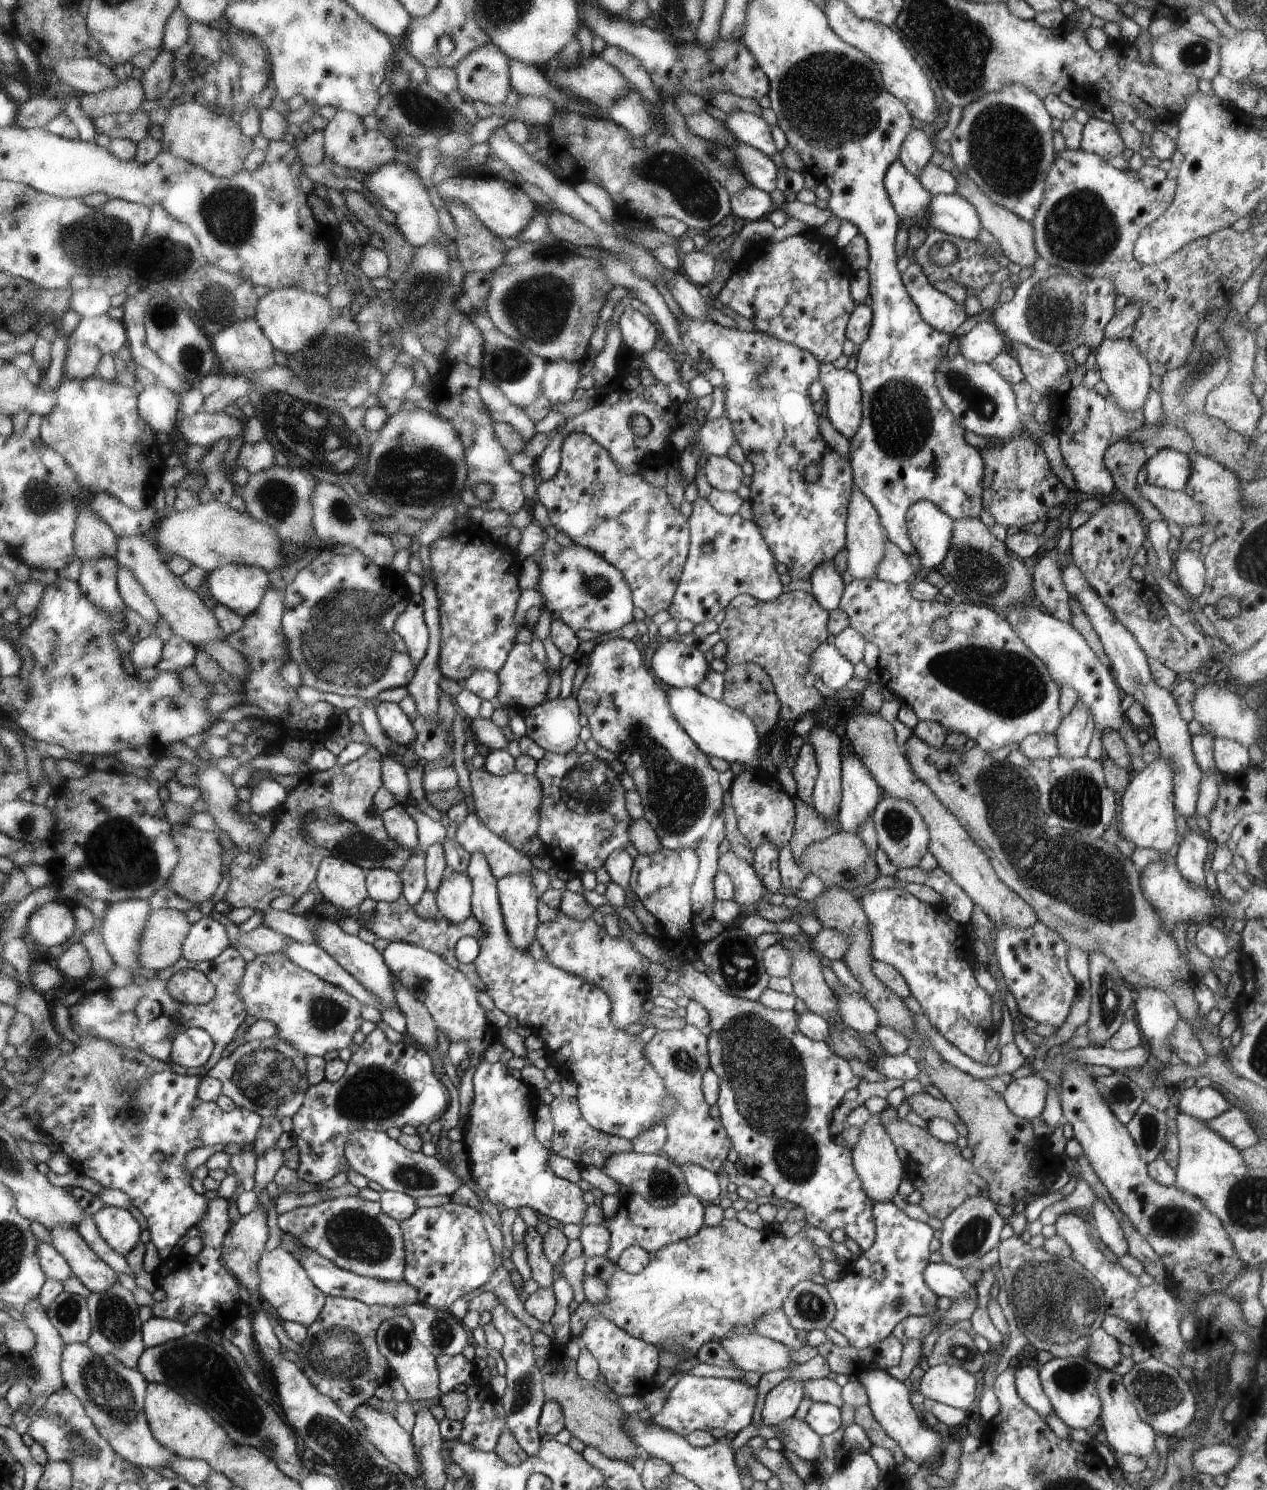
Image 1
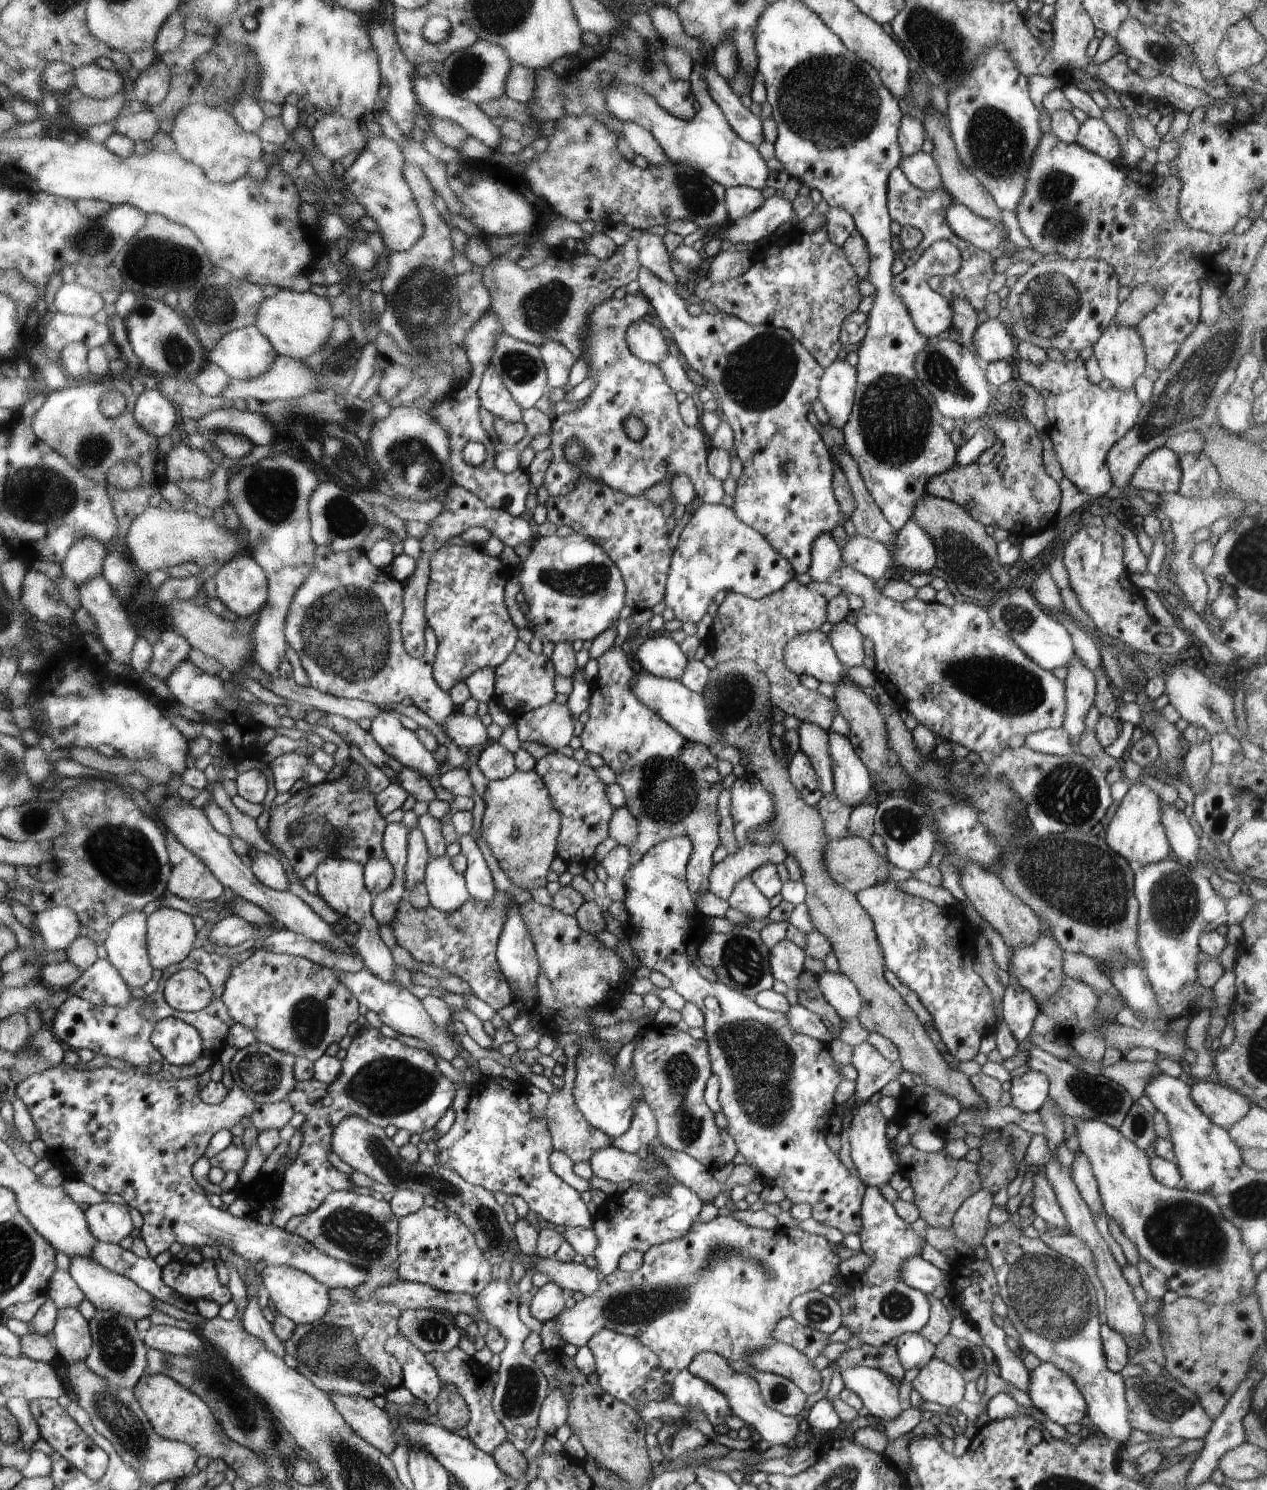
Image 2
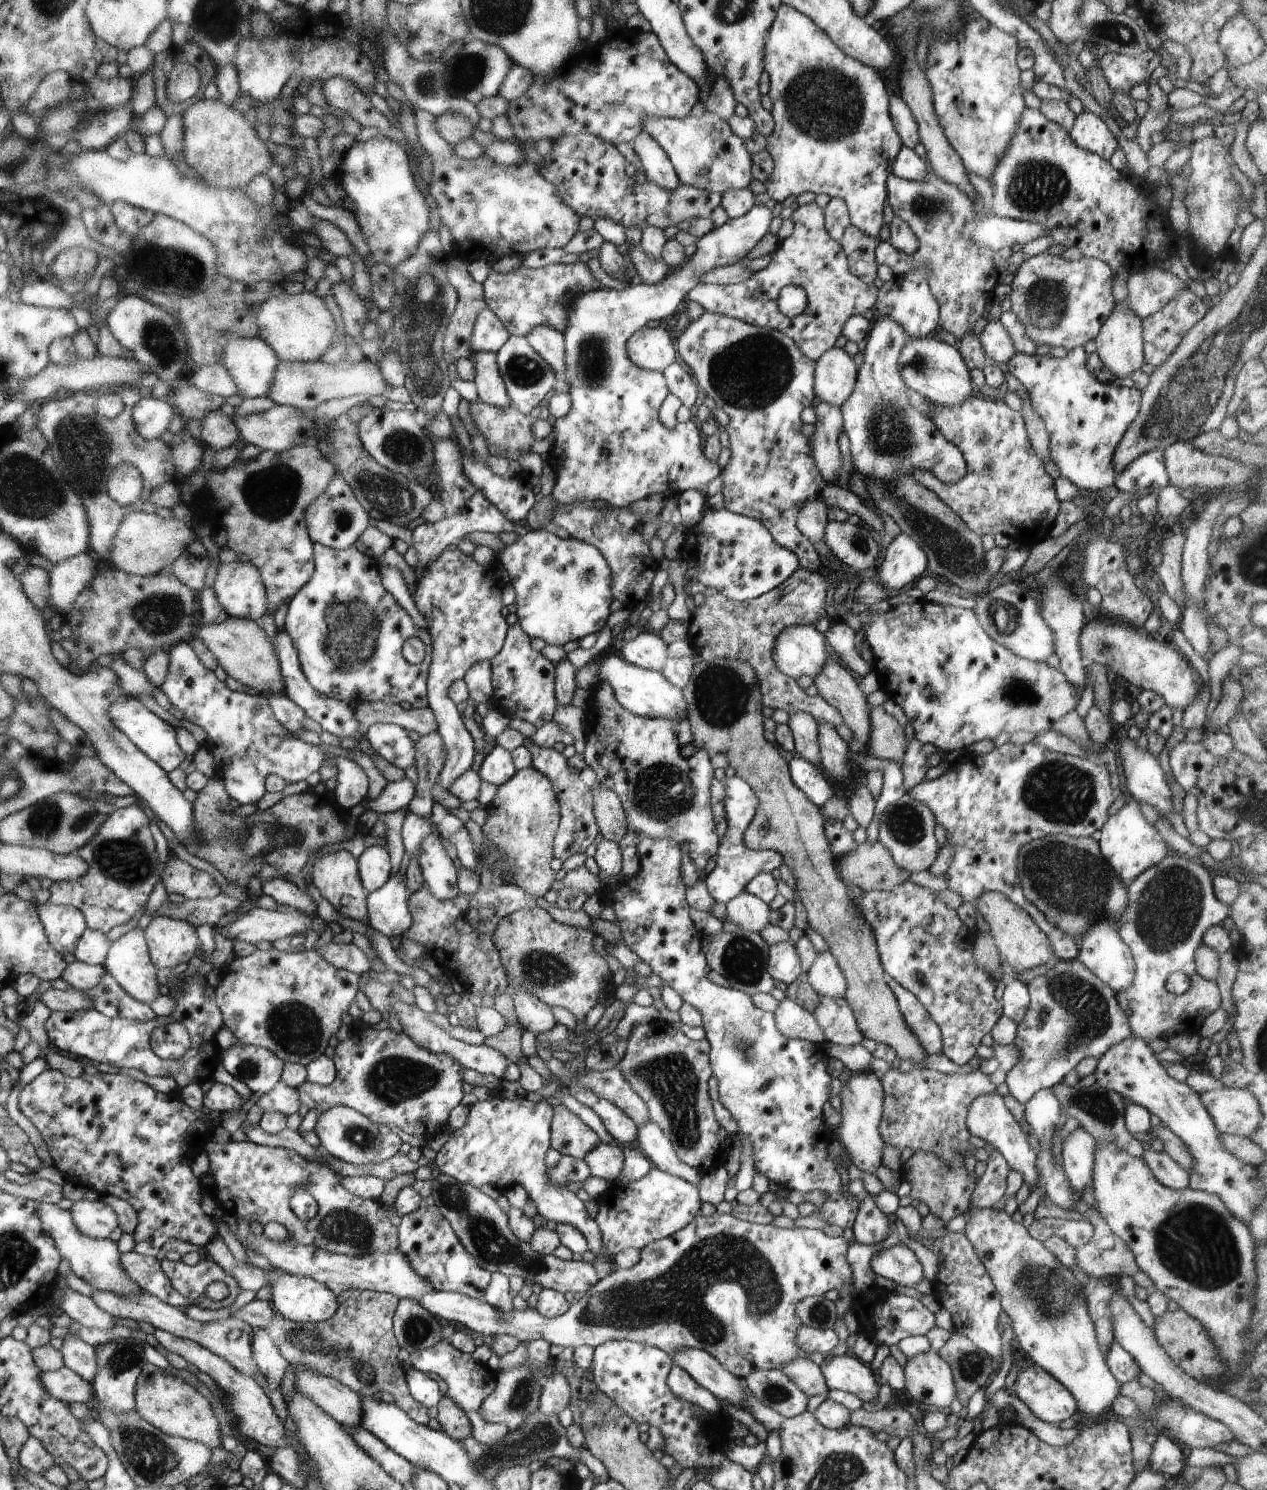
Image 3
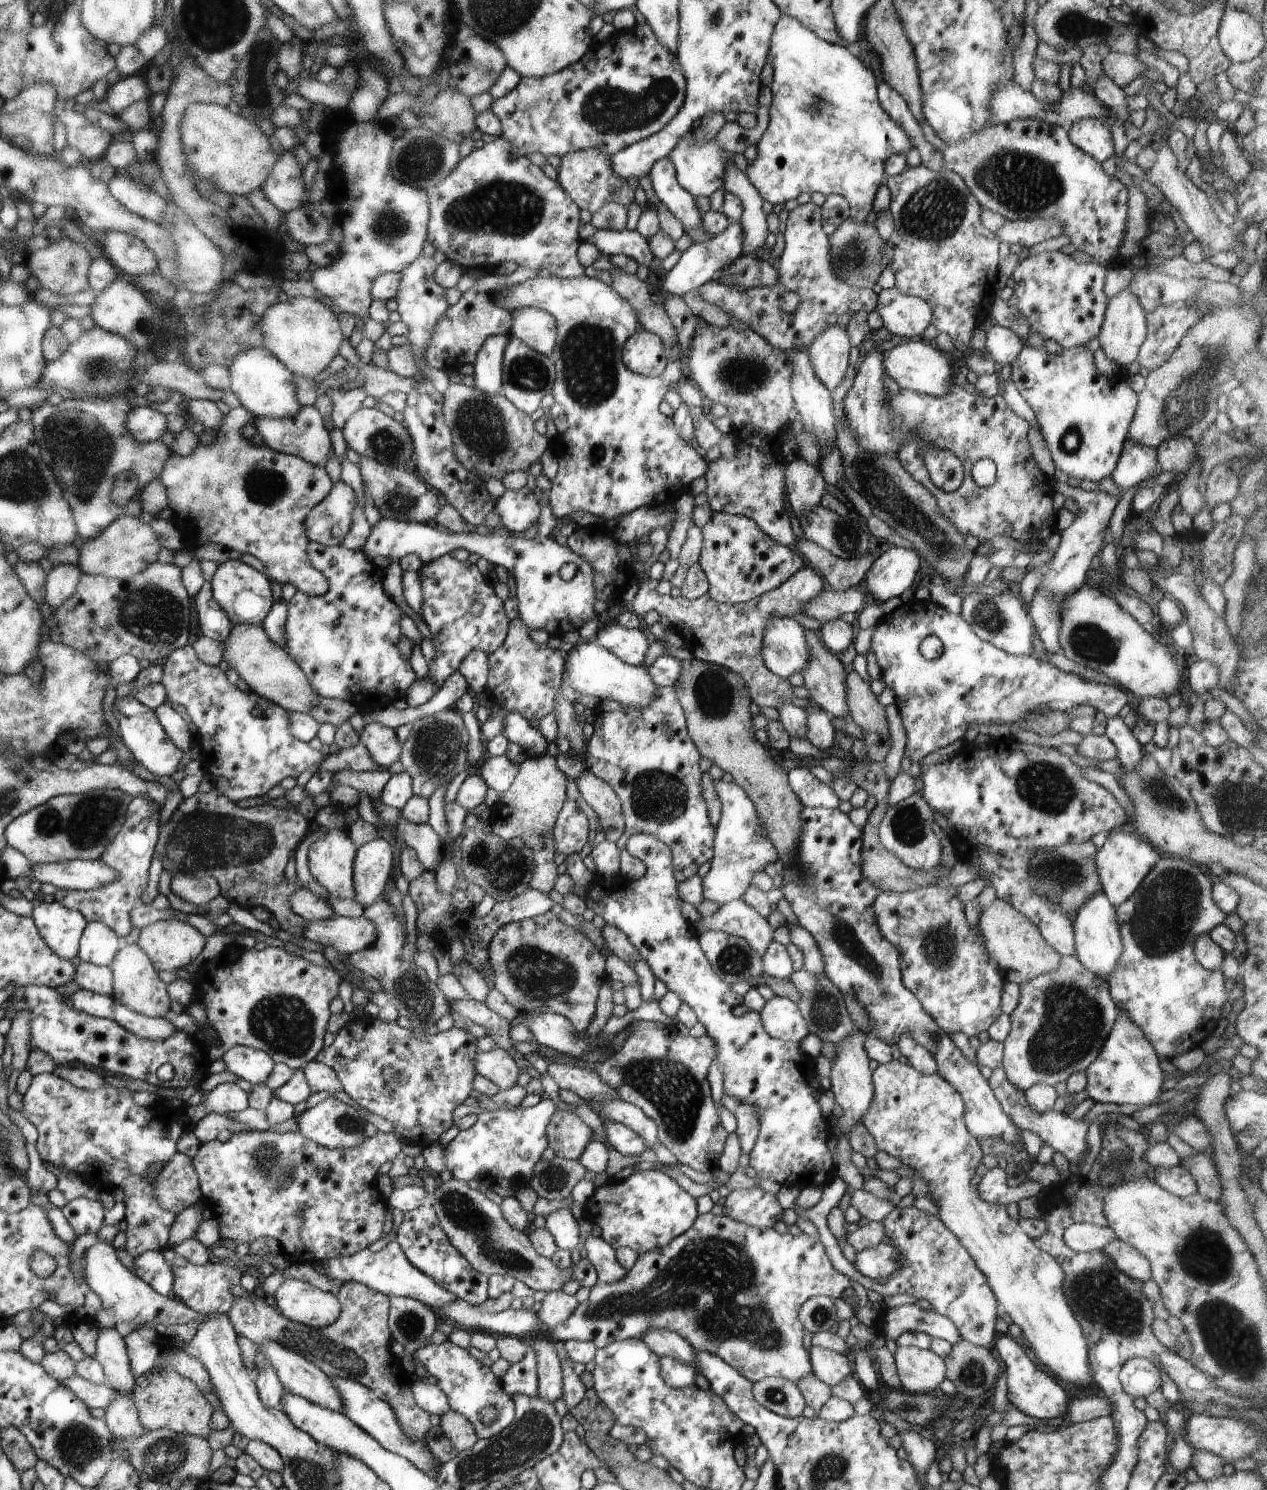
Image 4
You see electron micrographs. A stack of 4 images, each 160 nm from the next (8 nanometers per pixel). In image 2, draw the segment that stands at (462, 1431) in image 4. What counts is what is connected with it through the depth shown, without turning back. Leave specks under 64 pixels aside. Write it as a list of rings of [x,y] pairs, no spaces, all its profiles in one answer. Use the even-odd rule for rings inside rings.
[[[442,1387],[436,1400],[438,1402],[436,1416],[438,1416],[438,1420],[440,1420],[438,1424],[440,1424],[441,1427],[454,1432],[467,1425],[469,1408],[458,1392],[451,1393]]]

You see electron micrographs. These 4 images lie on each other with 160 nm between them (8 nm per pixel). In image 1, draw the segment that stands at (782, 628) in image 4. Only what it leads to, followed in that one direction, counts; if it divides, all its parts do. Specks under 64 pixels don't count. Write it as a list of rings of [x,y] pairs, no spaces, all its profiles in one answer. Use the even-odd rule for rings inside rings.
[[[821,642],[809,656],[809,670],[828,688],[839,690],[848,687],[854,677],[854,665],[838,652],[834,643]]]

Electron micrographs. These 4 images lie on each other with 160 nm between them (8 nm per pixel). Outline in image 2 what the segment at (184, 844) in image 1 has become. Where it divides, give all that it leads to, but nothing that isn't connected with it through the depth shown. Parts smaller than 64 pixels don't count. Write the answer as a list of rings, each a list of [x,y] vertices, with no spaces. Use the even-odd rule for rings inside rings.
[[[172,833],[166,835],[172,874],[169,876],[170,895],[190,900],[218,900],[224,895],[224,885],[210,872],[201,857],[196,856]]]

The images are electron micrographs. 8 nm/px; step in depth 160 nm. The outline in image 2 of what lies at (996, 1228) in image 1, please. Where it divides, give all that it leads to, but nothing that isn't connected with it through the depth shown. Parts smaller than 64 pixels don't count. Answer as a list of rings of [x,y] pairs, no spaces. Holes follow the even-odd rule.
[[[980,1189],[962,1202],[956,1211],[950,1229],[968,1246],[983,1244],[990,1222],[988,1214],[994,1205],[993,1194],[988,1189]]]

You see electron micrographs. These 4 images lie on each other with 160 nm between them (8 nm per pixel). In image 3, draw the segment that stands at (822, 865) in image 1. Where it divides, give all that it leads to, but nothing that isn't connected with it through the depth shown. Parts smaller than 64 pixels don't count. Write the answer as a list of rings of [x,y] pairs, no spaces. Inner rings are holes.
[[[880,841],[857,843],[857,847],[842,859],[836,859],[840,878],[846,885],[854,885],[863,891],[889,891],[908,881],[910,871],[900,868],[891,852]]]

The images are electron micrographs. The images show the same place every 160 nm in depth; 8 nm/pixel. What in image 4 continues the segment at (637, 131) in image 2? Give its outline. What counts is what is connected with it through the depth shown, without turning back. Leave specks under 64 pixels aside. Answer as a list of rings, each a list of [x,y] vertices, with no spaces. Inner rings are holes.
[[[668,157],[661,158],[653,164],[649,176],[658,200],[670,210],[672,216],[680,220],[684,234],[690,236],[693,244],[709,239],[710,234],[701,225],[703,213],[697,205],[697,200],[678,184],[672,161]]]

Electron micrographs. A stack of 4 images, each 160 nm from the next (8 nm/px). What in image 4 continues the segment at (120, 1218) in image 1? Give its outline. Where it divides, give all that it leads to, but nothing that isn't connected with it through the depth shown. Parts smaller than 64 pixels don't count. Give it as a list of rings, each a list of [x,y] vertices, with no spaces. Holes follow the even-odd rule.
[[[77,1197],[61,1208],[62,1214],[75,1234],[97,1233],[104,1222],[104,1208],[100,1200]]]

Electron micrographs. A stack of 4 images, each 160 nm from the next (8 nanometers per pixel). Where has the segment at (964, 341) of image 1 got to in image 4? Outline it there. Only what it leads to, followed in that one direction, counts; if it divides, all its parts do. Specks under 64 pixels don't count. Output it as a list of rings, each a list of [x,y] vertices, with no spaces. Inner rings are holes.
[[[1000,325],[991,326],[986,333],[987,340],[983,353],[1002,366],[1016,360],[1020,351],[1026,346],[1026,342],[1012,329]]]

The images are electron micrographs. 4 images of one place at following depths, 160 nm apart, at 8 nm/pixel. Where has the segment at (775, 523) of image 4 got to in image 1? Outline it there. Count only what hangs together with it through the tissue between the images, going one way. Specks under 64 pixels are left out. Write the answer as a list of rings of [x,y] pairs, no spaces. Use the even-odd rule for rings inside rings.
[[[686,314],[676,317],[676,320],[686,354],[696,362],[707,362],[723,372],[724,416],[732,423],[737,443],[754,467],[749,486],[749,502],[753,512],[751,520],[762,533],[776,562],[787,566],[792,580],[809,580],[812,571],[821,562],[832,561],[835,554],[846,547],[847,510],[855,486],[849,457],[840,456],[828,446],[819,429],[819,415],[812,408],[814,402],[808,387],[819,378],[819,360],[799,346],[758,329],[740,331]],[[810,463],[821,468],[816,482],[808,481],[804,475]]]

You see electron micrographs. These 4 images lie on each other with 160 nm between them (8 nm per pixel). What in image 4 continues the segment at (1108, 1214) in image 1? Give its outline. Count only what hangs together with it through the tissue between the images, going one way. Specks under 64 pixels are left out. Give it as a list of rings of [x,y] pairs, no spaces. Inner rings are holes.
[[[1003,1066],[996,1067],[990,1078],[987,1078],[990,1088],[993,1090],[994,1096],[998,1099],[1000,1106],[1003,1108],[1004,1114],[1012,1120],[1020,1130],[1030,1130],[1037,1132],[1038,1136],[1044,1143],[1052,1145],[1056,1151],[1063,1154],[1067,1160],[1071,1162],[1079,1162],[1082,1154],[1086,1152],[1086,1133],[1088,1132],[1089,1124],[1083,1119],[1077,1120],[1066,1113],[1057,1113],[1056,1111],[1038,1112],[1031,1108],[1025,1097],[1025,1091],[1014,1086],[1006,1076]]]

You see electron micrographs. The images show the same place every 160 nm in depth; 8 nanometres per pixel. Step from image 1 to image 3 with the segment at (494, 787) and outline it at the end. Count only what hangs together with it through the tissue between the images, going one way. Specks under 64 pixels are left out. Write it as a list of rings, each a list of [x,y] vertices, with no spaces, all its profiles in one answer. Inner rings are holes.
[[[532,765],[514,773],[497,788],[494,800],[487,806],[488,817],[482,826],[487,839],[503,852],[505,864],[493,872],[502,882],[514,882],[533,897],[544,896],[556,880],[550,867],[554,837],[560,820],[560,803],[550,777]]]

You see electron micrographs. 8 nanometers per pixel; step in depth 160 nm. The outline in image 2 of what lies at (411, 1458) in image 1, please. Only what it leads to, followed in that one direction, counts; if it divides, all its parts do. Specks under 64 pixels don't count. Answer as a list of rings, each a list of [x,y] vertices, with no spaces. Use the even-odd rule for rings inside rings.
[[[332,1393],[334,1406],[358,1436],[389,1456],[397,1447],[392,1421],[388,1413],[375,1404],[373,1399],[363,1396]]]

